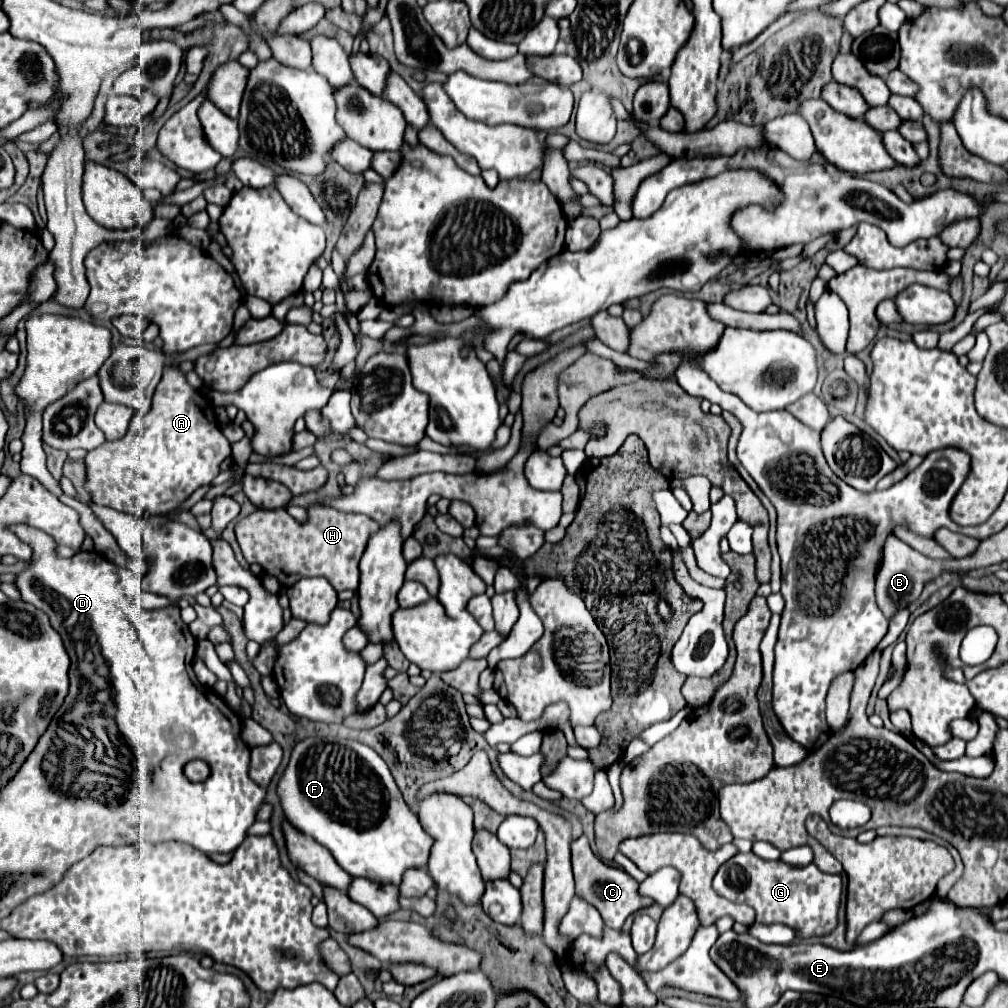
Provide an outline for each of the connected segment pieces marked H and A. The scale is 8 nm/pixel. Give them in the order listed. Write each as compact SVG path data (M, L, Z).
M309 507L309 521L305 525L297 523L285 509L279 511L253 511L251 515L239 519L235 525L235 537L241 547L241 553L249 565L257 563L261 565L263 573L277 577L277 581L283 587L293 587L303 577L325 577L335 591L351 589L355 591L359 587L359 559L365 551L367 539L379 529L379 525L369 519L367 515L357 513L343 513L331 507Z
M167 367L153 393L151 411L133 417L125 437L105 441L83 459L85 491L91 503L121 513L167 515L195 489L209 485L229 455L229 441L219 429L209 399L193 389L177 367Z

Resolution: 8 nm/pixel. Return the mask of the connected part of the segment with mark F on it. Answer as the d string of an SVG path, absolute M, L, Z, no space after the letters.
M341 737L299 741L277 783L277 795L287 821L327 847L353 877L399 885L405 869L427 865L433 839L403 801L387 763L359 741Z

